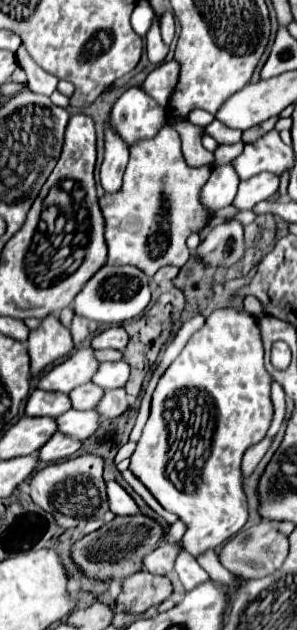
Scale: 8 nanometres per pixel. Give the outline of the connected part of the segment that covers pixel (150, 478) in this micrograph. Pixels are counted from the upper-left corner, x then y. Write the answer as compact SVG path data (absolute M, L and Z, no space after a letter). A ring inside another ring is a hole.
M224 307L224 309L216 309L204 323L204 327L192 335L192 339L186 343L186 347L182 349L182 353L176 357L176 361L166 369L166 373L162 375L162 379L158 381L158 387L152 395L152 411L150 411L150 419L142 431L142 437L138 441L138 447L134 451L134 455L130 457L130 469L136 477L142 479L142 483L150 489L150 493L162 503L164 509L176 513L188 527L186 535L184 535L184 549L194 555L200 557L202 553L206 553L208 549L216 549L218 545L222 545L226 539L234 537L244 523L248 521L248 503L246 503L246 493L242 487L242 455L246 453L248 447L256 445L258 441L262 441L270 429L272 417L274 417L274 409L272 409L272 401L270 401L270 385L272 385L272 377L268 375L264 366L264 347L262 347L262 333L260 333L260 325L258 319L248 313L248 311L240 311L240 309L232 309L232 307Z

